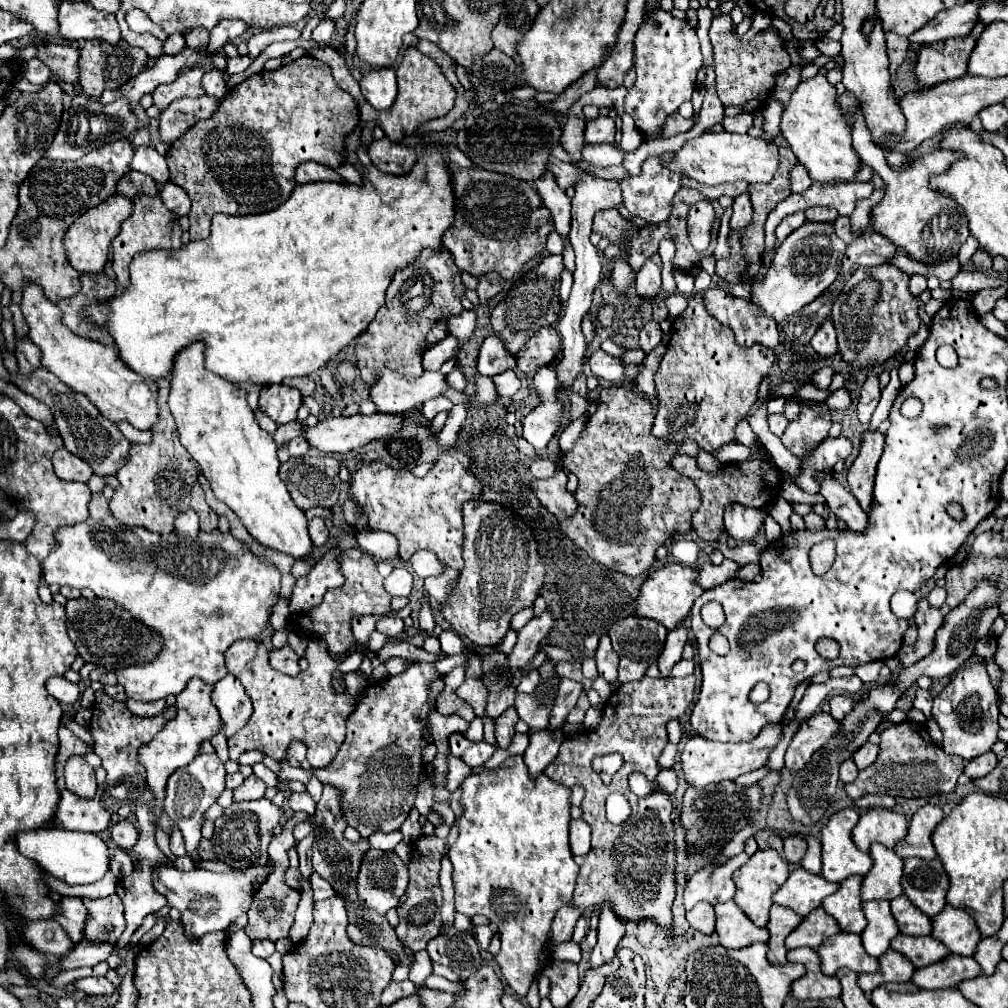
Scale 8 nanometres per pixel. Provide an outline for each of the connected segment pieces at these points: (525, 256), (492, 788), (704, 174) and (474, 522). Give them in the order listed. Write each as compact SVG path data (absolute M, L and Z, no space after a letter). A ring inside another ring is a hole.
M452 169L452 185L456 197L456 223L444 233L442 241L462 273L482 277L488 271L496 271L504 279L512 279L526 267L528 261L532 261L546 249L546 239L554 231L552 215L530 183L484 169Z
M512 755L514 767L496 769L498 783L484 783L482 775L470 775L462 781L460 805L462 815L458 819L458 839L448 849L448 857L454 865L454 889L456 911L464 915L486 915L498 925L502 935L502 949L496 953L502 977L518 997L526 997L534 975L546 965L546 943L550 925L556 911L570 903L580 867L568 845L570 825L570 789L552 781L544 773L530 779L522 755Z
M722 131L722 133L702 133L700 137L686 141L684 147L676 153L674 161L670 163L670 169L706 185L720 185L734 183L740 179L746 183L770 183L778 165L780 165L778 147L772 141Z
M464 503L464 569L460 571L456 589L440 607L444 619L456 633L468 637L474 645L480 647L498 645L510 627L510 617L520 609L534 605L534 599L538 597L538 591L542 587L542 577L544 565L538 557L536 541L520 519L516 519L506 507L500 507L498 503Z

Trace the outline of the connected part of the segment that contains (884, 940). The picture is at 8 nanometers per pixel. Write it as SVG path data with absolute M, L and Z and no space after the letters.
M880 899L880 901L866 901L862 903L862 911L866 915L866 929L860 935L862 945L872 957L880 957L886 949L890 949L890 939L896 937L898 925L890 913L890 903Z

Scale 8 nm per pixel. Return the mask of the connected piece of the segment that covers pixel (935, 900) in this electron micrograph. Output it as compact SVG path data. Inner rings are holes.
M906 859L904 861L904 875L902 875L902 891L904 895L928 917L934 917L946 905L946 891L948 891L948 875L940 863L940 859L932 859L930 865L926 859Z

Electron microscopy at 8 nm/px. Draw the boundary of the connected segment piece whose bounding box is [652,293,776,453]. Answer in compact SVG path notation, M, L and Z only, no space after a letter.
M692 295L686 311L672 323L668 351L654 375L660 403L652 435L670 441L690 437L708 453L734 441L734 427L756 403L758 385L774 361L776 353L760 343L740 347L734 331L706 311L702 295Z

